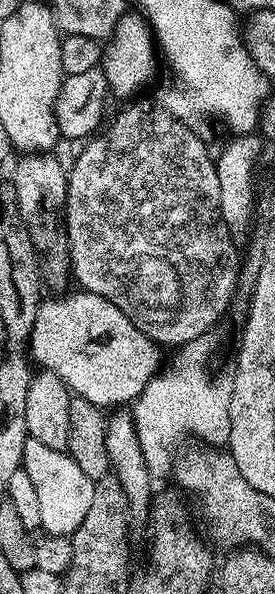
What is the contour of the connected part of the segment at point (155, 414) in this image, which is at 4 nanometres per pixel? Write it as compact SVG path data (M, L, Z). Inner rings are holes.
M206 331L176 348L174 356L146 383L132 406L138 444L152 480L159 481L174 470L178 448L187 439L199 439L209 447L221 447L228 441L232 385L230 376L217 371L215 365L221 349L221 339L216 333Z

